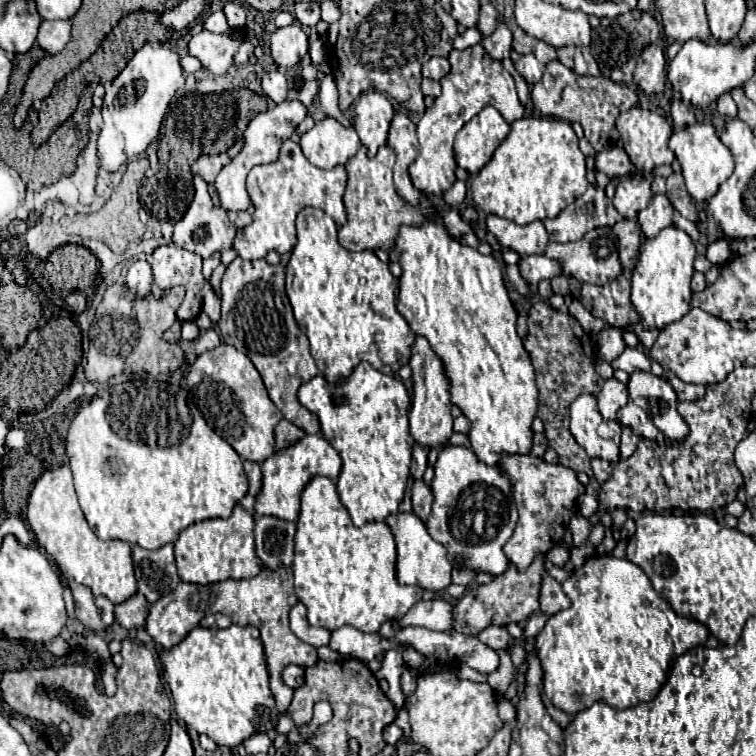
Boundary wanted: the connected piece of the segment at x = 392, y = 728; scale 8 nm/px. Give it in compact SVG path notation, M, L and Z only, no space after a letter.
M395 723L387 725L387 727L385 727L385 731L383 731L383 739L385 739L389 745L395 745L401 737L403 737L403 731L401 731Z

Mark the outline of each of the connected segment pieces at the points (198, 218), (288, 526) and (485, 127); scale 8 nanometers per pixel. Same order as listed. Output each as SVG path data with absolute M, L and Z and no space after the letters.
M199 175L193 177L193 187L195 187L195 197L193 197L189 209L185 211L185 215L175 223L173 243L177 247L181 247L181 249L187 249L191 253L201 255L203 259L209 259L213 253L221 253L225 249L231 249L237 227L229 221L225 209L213 205L213 201L211 201L211 197L207 193L207 183Z
M257 517L255 547L257 557L265 567L291 567L293 563L293 537L295 523L279 517Z
M483 107L469 123L465 123L455 137L457 165L477 175L479 169L491 159L497 145L507 137L509 123L493 107Z

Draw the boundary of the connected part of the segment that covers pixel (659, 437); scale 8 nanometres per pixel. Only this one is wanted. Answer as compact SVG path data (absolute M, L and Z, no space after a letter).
M635 371L631 375L627 387L629 387L629 401L617 413L619 423L623 423L623 425L631 427L635 433L639 433L647 439L655 439L659 443L683 441L687 437L689 427L683 421L683 417L677 413L677 395L675 395L673 387L663 377L655 377L653 373Z

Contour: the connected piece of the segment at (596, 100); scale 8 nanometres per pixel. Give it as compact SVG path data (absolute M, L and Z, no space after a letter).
M551 61L545 65L543 79L531 91L535 107L545 117L563 119L569 123L581 123L585 131L585 139L593 145L595 151L605 151L615 147L619 141L619 131L615 127L615 119L621 111L637 105L639 97L623 83L615 83L607 77L591 77L591 75L577 75L567 69L559 61Z

